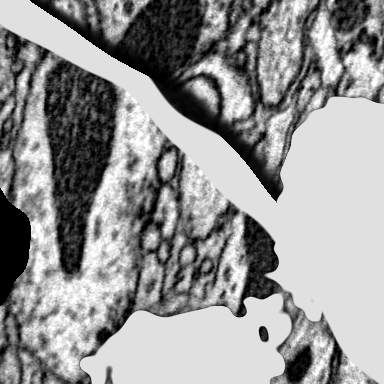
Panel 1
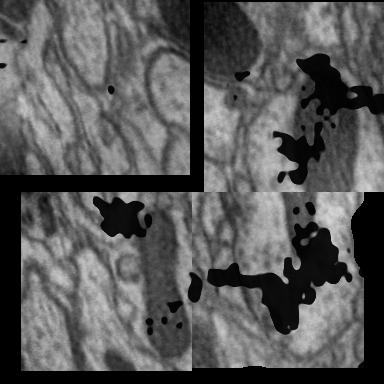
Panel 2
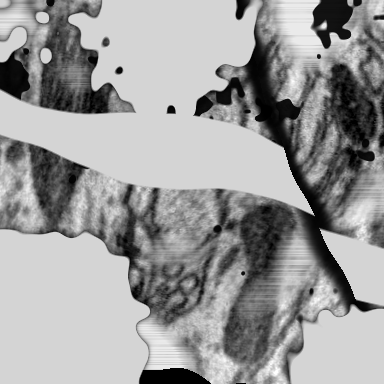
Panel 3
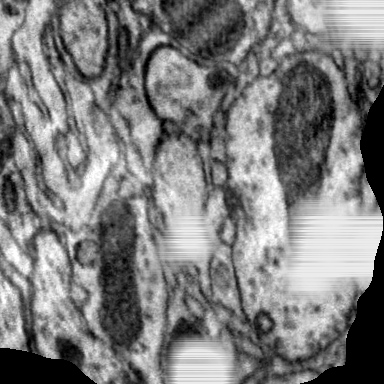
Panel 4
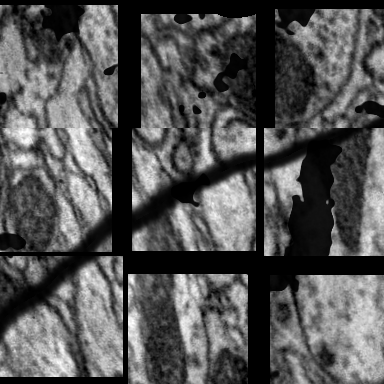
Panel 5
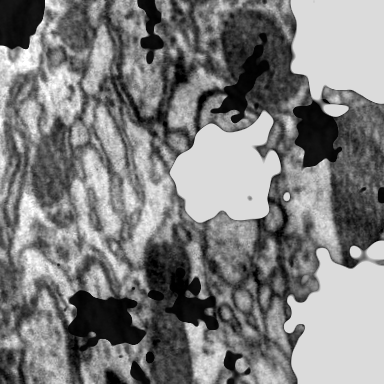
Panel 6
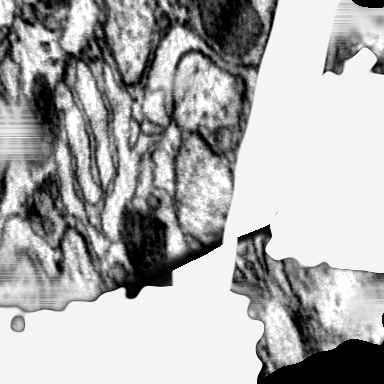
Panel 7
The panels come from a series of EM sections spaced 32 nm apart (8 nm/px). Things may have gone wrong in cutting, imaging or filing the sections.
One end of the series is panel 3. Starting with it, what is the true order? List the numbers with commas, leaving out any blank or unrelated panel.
3, 7, 6, 1, 2, 4, 5

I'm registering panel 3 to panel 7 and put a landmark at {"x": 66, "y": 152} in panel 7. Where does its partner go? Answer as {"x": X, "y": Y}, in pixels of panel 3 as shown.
{"x": 326, "y": 132}

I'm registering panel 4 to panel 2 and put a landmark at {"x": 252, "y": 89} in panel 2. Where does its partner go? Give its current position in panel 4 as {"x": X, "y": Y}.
{"x": 235, "y": 70}

